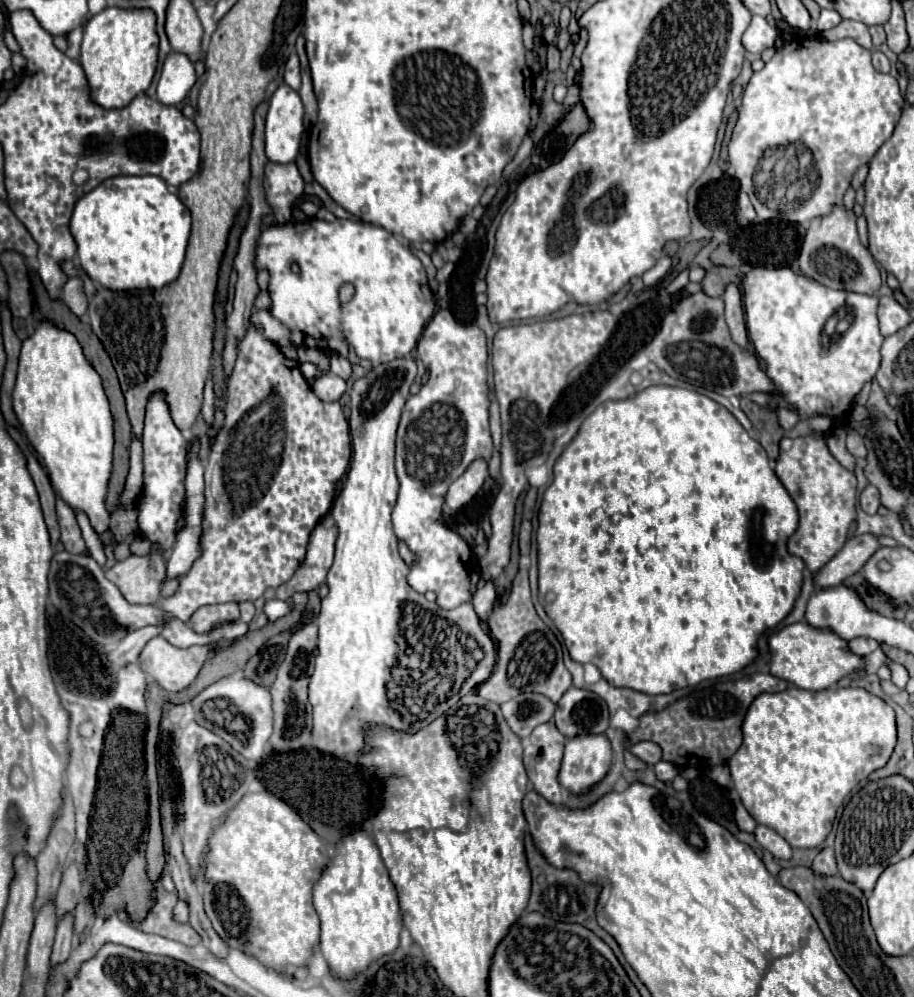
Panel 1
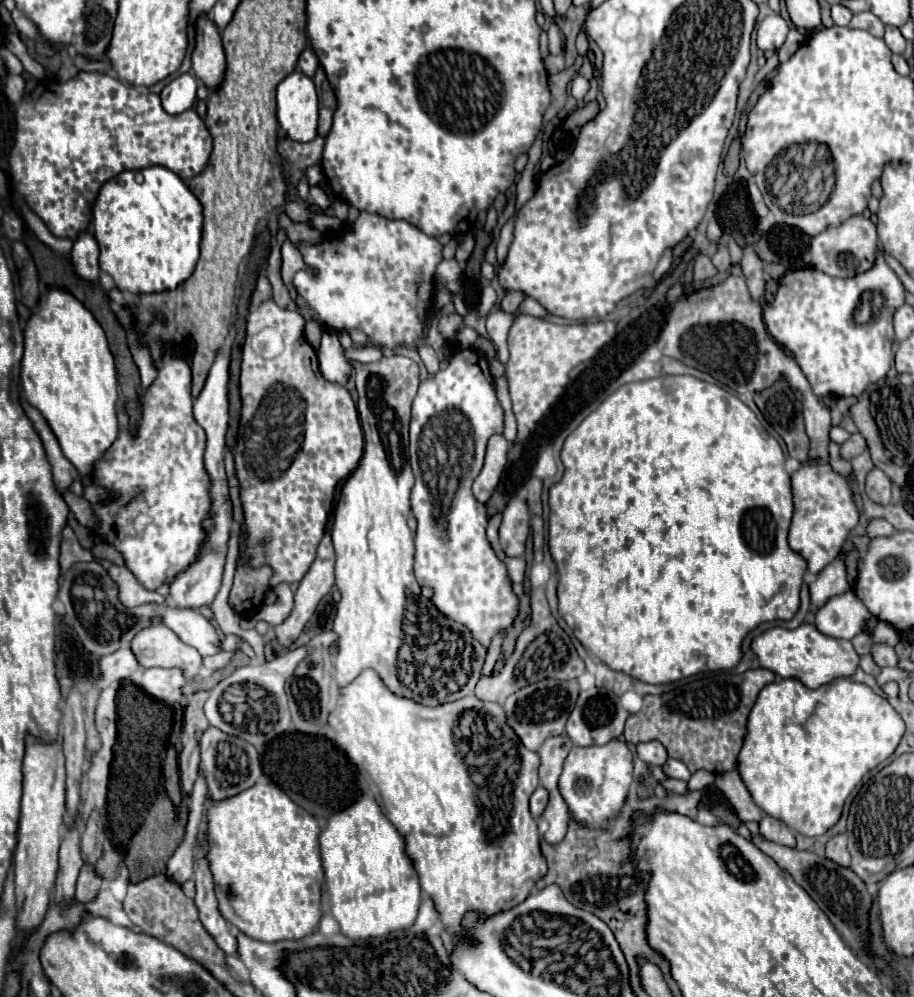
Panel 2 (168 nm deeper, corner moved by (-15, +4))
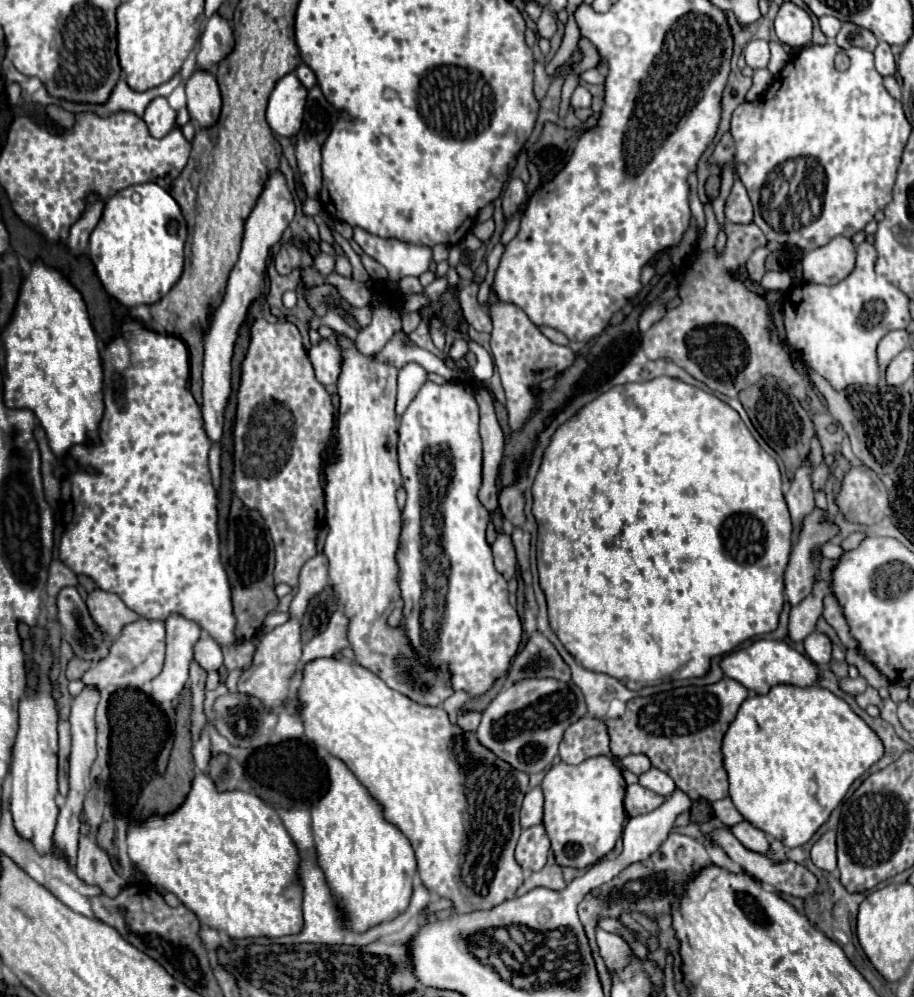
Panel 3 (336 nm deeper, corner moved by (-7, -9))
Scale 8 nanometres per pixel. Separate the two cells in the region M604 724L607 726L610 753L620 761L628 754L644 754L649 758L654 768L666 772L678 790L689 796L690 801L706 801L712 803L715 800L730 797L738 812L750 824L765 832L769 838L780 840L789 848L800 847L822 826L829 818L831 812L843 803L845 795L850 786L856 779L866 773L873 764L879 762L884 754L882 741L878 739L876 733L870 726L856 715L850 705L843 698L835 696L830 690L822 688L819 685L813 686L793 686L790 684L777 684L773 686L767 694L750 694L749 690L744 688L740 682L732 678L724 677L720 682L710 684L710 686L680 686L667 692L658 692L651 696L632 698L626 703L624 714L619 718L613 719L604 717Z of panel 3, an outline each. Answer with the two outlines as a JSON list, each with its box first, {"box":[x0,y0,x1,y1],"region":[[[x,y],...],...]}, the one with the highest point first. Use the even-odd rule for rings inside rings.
[{"box":[603,677,749,803],"region":[[[724,677],[710,686],[680,686],[646,698],[632,698],[622,716],[603,719],[612,758],[621,761],[628,754],[646,755],[652,766],[666,772],[690,801],[712,803],[727,798],[729,781],[723,766],[722,740],[749,694],[740,682]]]},{"box":[721,684,884,848],"region":[[[777,684],[767,694],[749,694],[748,698],[742,702],[740,709],[736,713],[736,718],[734,718],[726,734],[724,734],[721,752],[723,766],[727,772],[729,781],[729,797],[738,812],[742,814],[742,817],[747,822],[765,832],[769,838],[780,840],[780,842],[783,842],[789,848],[796,848],[809,842],[820,826],[829,819],[828,817],[831,812],[843,803],[845,795],[854,781],[863,776],[873,764],[879,762],[878,760],[883,757],[884,749],[882,741],[878,739],[878,736],[871,730],[870,726],[852,711],[850,705],[843,698],[835,696],[830,690],[826,690],[826,688],[822,688],[819,685],[801,687],[790,684]]]}]

